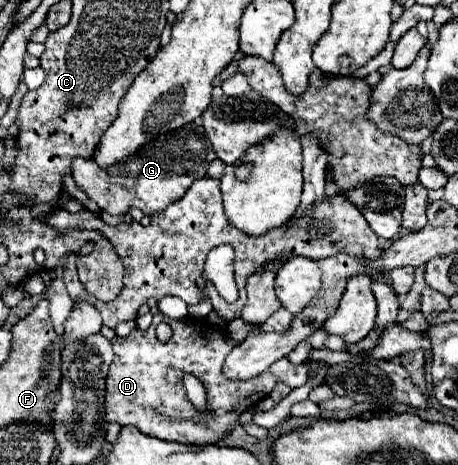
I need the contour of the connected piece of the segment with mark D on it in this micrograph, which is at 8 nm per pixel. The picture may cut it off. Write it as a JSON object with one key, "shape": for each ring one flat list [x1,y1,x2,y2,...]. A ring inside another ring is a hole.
{"shape":[[161,313,153,317,149,329,135,329,127,337,111,339,115,359,107,373,107,393,105,393,105,421,115,421,119,425,135,425,141,433,157,437,163,441,203,445,219,443,231,427,239,423,239,415,255,407,257,401,267,397,275,383,285,383,291,389,307,383,307,365,291,365,287,357,279,359,269,367,267,373,249,381,231,381,221,373,221,366,229,351,237,341,223,329,209,325,199,319,169,319],[159,323,169,323,173,337,169,343,159,343,155,339,155,327],[193,373,207,391,207,411,191,411,191,401,183,389,183,375]]}

